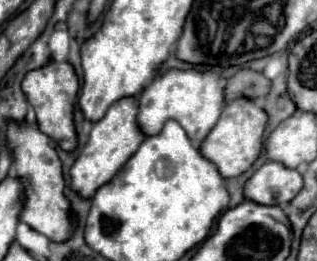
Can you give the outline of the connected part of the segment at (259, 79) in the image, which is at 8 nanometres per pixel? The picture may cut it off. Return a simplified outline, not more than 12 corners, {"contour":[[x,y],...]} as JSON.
{"contour":[[241,69],[225,87],[225,99],[259,99],[271,81],[253,69]]}

